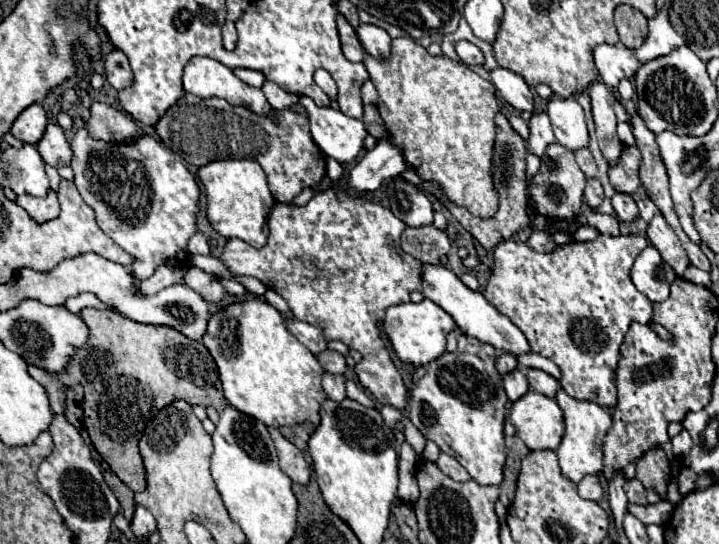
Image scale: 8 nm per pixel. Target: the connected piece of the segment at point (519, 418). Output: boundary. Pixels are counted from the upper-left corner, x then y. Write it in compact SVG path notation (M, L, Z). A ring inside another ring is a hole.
M527 391L517 399L509 413L515 425L517 437L531 449L557 449L563 437L563 413L555 399L545 397L537 391Z

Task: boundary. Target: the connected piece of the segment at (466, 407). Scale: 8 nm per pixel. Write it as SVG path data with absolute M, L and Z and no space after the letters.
M459 335L459 349L455 353L445 351L435 361L419 367L415 371L421 375L409 389L409 419L413 425L423 433L429 441L439 441L441 451L453 455L471 475L475 483L493 485L501 483L503 479L503 465L505 465L505 439L503 439L503 421L505 421L505 403L508 402L501 375L495 369L495 349L479 339L469 335Z

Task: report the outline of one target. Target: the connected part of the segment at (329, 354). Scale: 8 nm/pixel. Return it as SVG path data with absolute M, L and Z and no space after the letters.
M327 349L327 351L319 353L317 359L319 359L321 367L323 367L327 373L345 373L345 367L347 367L347 365L345 365L345 357L343 357L341 353Z

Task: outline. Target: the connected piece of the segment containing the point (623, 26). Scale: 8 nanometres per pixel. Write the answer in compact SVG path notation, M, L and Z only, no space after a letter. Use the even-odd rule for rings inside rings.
M617 5L615 9L615 27L621 37L621 43L629 49L641 47L647 35L647 19L641 11L629 5Z

